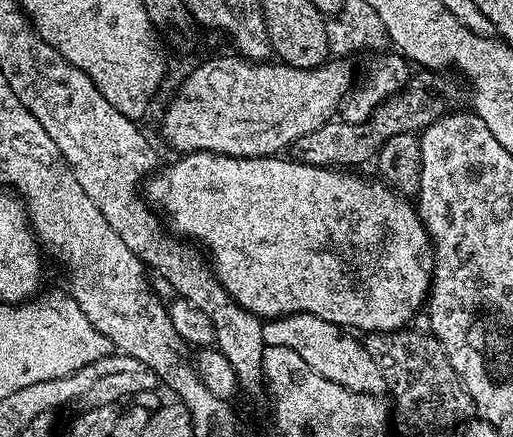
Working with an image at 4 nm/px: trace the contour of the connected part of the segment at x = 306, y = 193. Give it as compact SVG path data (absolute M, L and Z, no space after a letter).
M189 152L176 159L180 160L174 161L165 170L164 180L160 174L156 174L147 181L147 199L153 205L164 203L163 215L165 217L168 215L172 219L173 226L184 235L181 237L191 238L197 245L205 244L206 247L212 248L210 267L220 279L220 284L232 295L232 299L237 304L241 304L245 310L259 317L261 321L277 320L280 316L293 316L296 312L305 312L314 314L318 318L326 318L326 322L334 322L345 330L355 330L360 334L395 332L411 325L408 323L415 318L416 311L419 308L421 311L425 307L432 286L432 268L429 261L428 264L424 261L423 254L416 252L418 208L411 199L401 196L396 189L388 187L383 180L379 178L367 180L364 176L351 176L348 173L351 171L348 170L297 164L291 158L280 160L284 158L276 156L240 158L239 156L219 156L213 152Z

